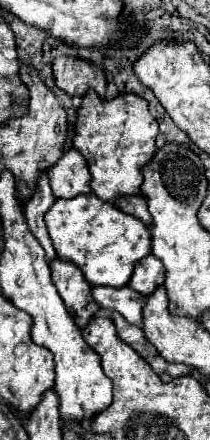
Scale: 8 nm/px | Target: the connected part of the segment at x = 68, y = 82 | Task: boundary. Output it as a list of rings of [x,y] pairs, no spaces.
[[[60,55],[52,63],[52,73],[54,73],[56,85],[62,91],[66,91],[70,97],[74,95],[82,97],[90,89],[96,91],[100,97],[104,97],[106,77],[104,77],[104,71],[92,61]]]

